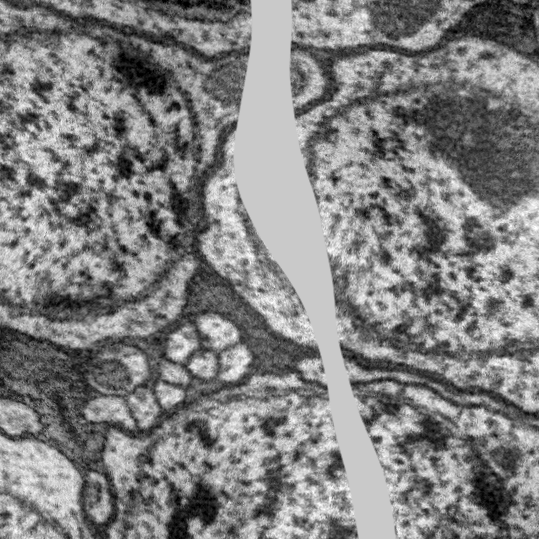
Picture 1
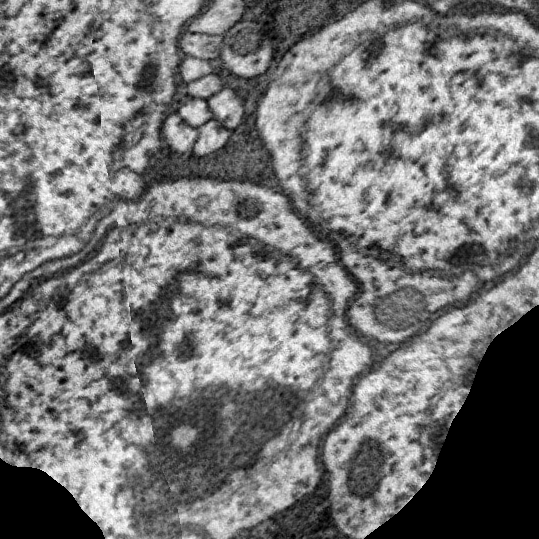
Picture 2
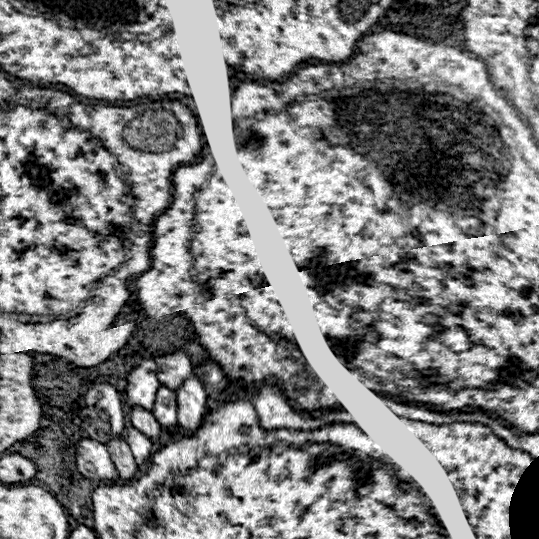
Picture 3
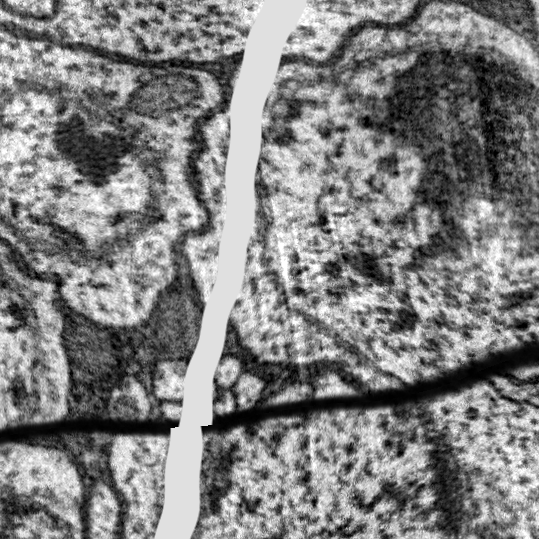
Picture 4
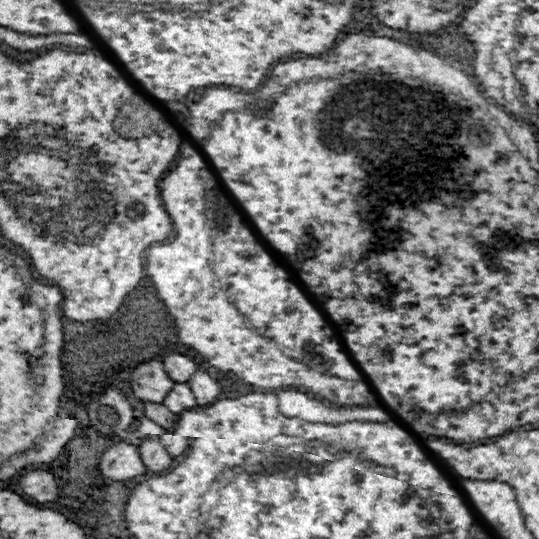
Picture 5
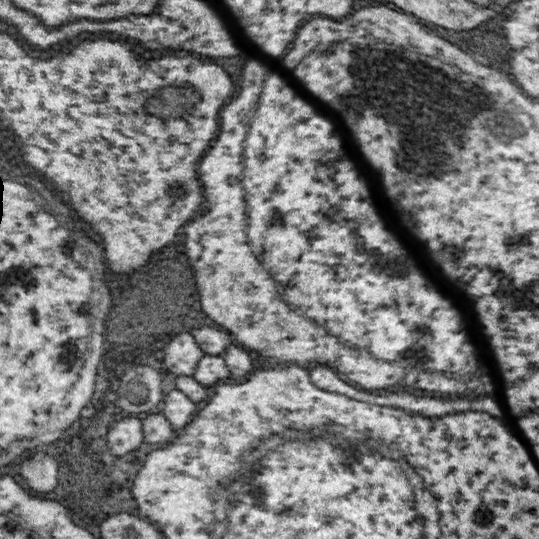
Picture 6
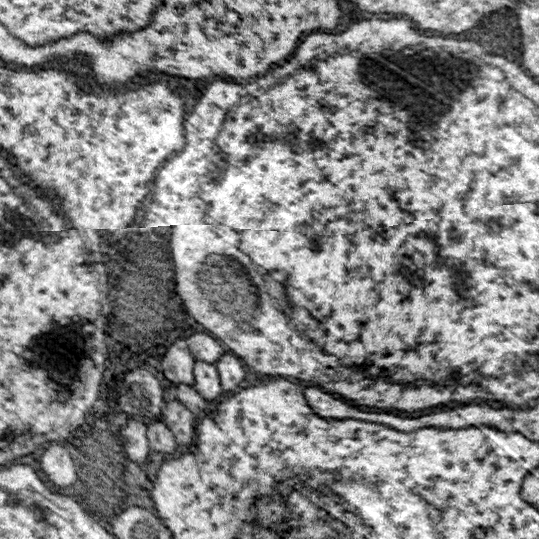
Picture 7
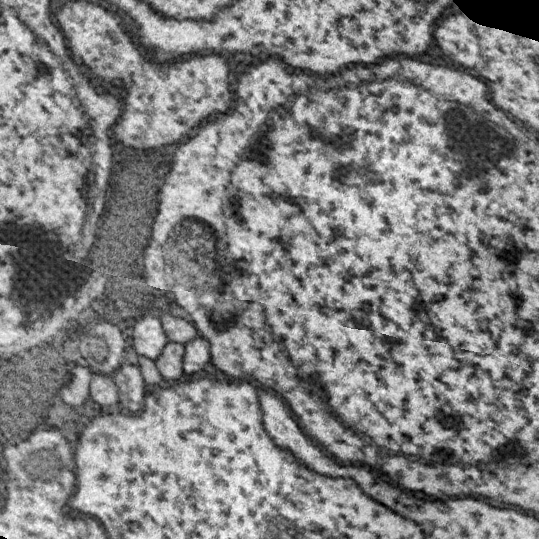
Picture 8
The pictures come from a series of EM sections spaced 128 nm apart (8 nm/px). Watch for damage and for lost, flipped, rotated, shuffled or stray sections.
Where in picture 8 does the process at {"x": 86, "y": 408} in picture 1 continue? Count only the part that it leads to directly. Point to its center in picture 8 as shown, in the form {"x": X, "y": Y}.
{"x": 75, "y": 393}

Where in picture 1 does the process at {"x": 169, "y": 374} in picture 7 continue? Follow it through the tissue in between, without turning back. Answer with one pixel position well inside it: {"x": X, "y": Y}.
{"x": 184, "y": 342}

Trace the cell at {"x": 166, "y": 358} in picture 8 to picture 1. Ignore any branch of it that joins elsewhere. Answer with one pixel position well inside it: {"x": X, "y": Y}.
{"x": 205, "y": 364}

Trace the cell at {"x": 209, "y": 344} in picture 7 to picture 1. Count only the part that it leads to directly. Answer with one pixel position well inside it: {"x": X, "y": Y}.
{"x": 219, "y": 331}

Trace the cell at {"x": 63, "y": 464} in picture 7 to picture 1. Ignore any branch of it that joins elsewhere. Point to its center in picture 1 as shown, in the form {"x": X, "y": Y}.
{"x": 14, "y": 417}

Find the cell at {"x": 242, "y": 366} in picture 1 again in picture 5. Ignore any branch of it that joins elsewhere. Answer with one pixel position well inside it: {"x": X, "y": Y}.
{"x": 205, "y": 389}

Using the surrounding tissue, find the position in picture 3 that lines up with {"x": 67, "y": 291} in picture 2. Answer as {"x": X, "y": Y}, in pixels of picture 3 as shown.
{"x": 428, "y": 377}

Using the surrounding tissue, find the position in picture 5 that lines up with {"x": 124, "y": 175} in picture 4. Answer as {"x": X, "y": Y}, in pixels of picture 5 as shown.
{"x": 118, "y": 187}

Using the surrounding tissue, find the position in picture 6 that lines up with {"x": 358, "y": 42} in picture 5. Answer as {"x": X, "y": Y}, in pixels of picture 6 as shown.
{"x": 384, "y": 13}

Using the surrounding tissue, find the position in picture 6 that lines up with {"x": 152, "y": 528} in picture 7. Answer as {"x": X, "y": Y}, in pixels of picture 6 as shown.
{"x": 139, "y": 529}

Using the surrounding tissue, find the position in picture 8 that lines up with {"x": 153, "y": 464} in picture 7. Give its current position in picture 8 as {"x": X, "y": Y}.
{"x": 87, "y": 404}

